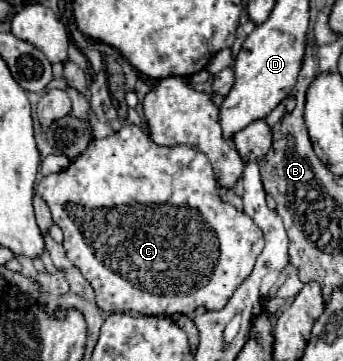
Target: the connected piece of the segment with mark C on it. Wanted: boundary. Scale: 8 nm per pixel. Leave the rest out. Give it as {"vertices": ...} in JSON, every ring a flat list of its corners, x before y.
{"vertices":[[122,126,118,132,104,140,92,140,90,146,80,154,76,160,70,162,70,166,62,172,44,176,38,186,36,194,42,196,52,212,54,224,58,224,64,232,64,248,68,260,82,272,82,276,92,284,96,292,96,304,104,312,138,312,138,314,168,314,168,316,180,316,180,314,194,314,196,308,206,308,206,310,222,310,228,302,228,298,236,292,236,286,248,278,252,272,252,266,256,264,256,258,260,256,264,248,264,236,262,230,244,214,242,210,234,208,232,204,224,202,218,194,218,182,212,170,212,164,208,162,206,154,200,154,200,150,176,144,176,146,160,146,150,140,150,136,140,128,140,126]]}

